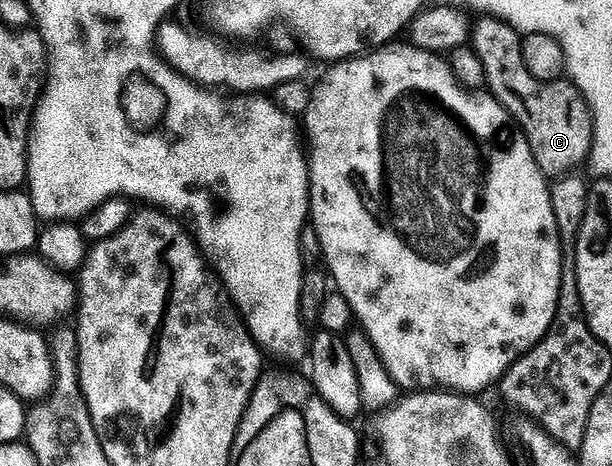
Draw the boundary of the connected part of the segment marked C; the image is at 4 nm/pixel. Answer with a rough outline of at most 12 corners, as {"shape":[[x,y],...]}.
{"shape":[[472,25],[485,83],[547,178],[593,151],[593,115],[564,79],[527,70],[517,29]]}

